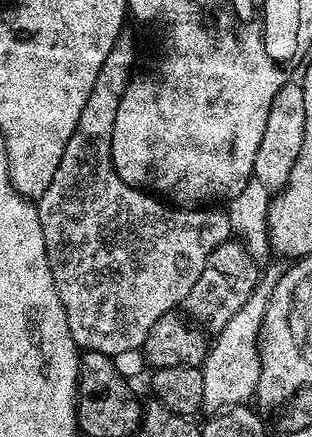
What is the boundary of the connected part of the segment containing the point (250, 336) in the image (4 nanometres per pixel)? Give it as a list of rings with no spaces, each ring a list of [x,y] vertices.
[[[269,264],[257,279],[257,287],[247,296],[247,304],[227,320],[227,324],[212,339],[205,361],[201,363],[203,372],[203,407],[206,411],[226,410],[229,406],[248,403],[256,395],[261,367],[261,321],[267,312],[269,297],[273,295],[275,284],[281,279],[282,267]]]

